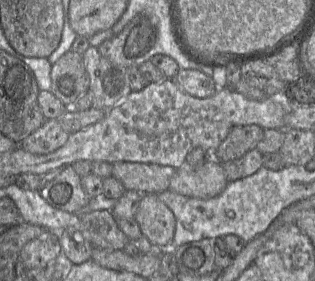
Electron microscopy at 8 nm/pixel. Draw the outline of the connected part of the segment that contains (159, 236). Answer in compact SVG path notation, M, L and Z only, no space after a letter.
M157 194L143 195L134 219L143 236L152 244L164 249L170 247L175 234L176 218L170 208L158 199Z

